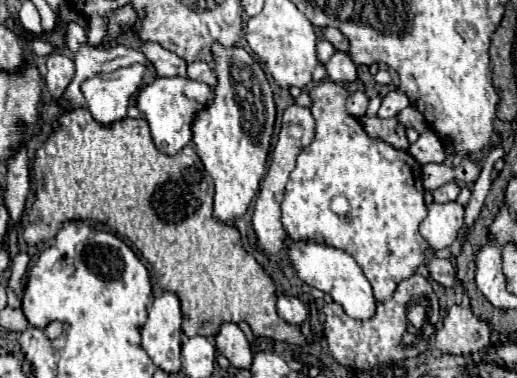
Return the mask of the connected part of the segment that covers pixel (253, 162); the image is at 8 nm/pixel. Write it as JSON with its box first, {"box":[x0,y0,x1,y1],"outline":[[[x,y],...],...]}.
{"box":[192,42,274,222],"outline":[[[214,42],[212,56],[212,70],[218,82],[212,88],[210,104],[194,116],[192,142],[216,186],[212,215],[216,220],[230,222],[248,210],[264,176],[274,132],[274,100],[266,74],[242,46],[226,48]]]}

